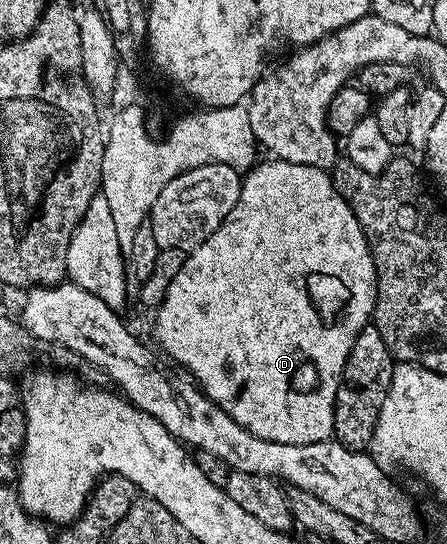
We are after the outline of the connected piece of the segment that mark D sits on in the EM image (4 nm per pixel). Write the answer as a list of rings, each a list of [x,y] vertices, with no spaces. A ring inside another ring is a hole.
[[[279,160],[257,161],[251,170],[243,175],[240,184],[240,195],[238,196],[238,204],[234,204],[234,208],[230,208],[228,215],[224,217],[224,223],[212,233],[205,242],[198,248],[194,248],[188,255],[182,268],[178,274],[170,280],[166,288],[165,296],[160,304],[155,307],[156,313],[156,338],[164,345],[164,350],[177,362],[194,379],[197,387],[204,395],[212,401],[218,408],[225,410],[230,417],[235,420],[242,428],[246,428],[256,438],[262,440],[274,440],[278,444],[310,444],[311,442],[327,442],[333,437],[334,431],[334,412],[336,411],[336,393],[340,387],[340,377],[344,371],[346,360],[350,356],[350,352],[354,348],[354,340],[358,336],[358,332],[362,332],[362,328],[369,325],[372,312],[376,308],[376,269],[374,268],[374,260],[372,259],[372,249],[368,246],[366,236],[362,232],[362,228],[358,224],[358,220],[354,216],[354,212],[350,208],[350,204],[346,204],[346,200],[338,192],[338,188],[334,188],[331,173],[327,170],[319,170],[313,166],[306,164],[294,164],[293,162],[282,162]]]

